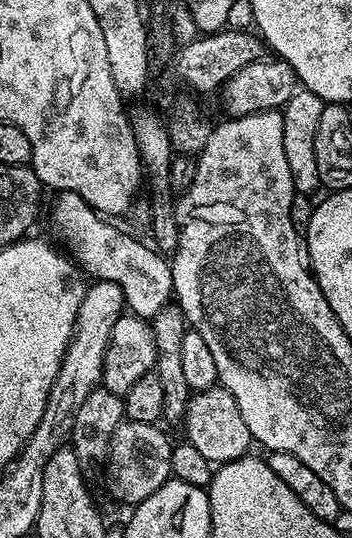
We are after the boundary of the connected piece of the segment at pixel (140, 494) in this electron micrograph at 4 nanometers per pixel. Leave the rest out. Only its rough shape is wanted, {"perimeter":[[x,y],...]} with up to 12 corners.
{"perimeter":[[124,419],[107,488],[134,506],[172,479],[162,427]]}

